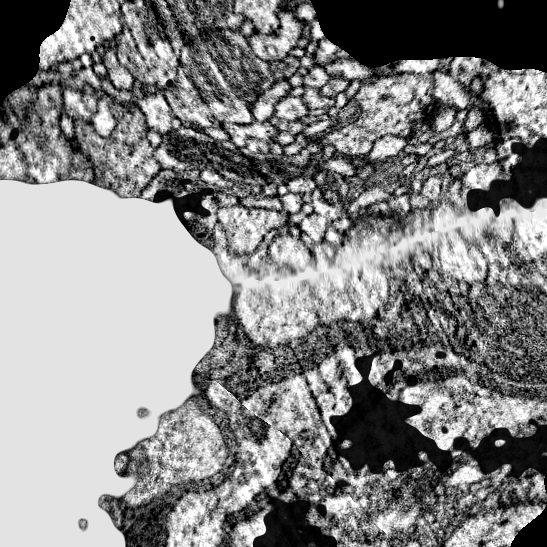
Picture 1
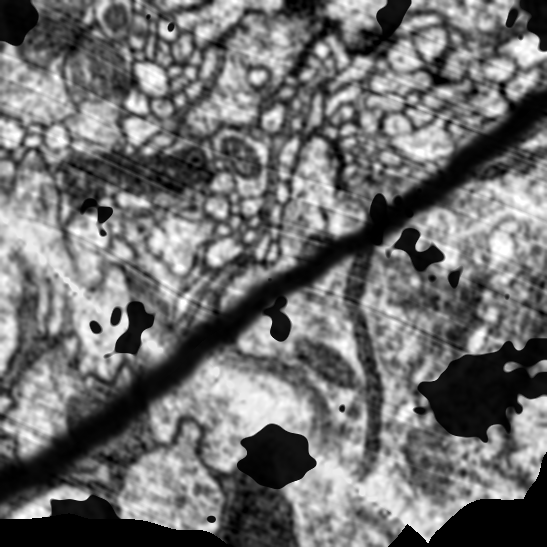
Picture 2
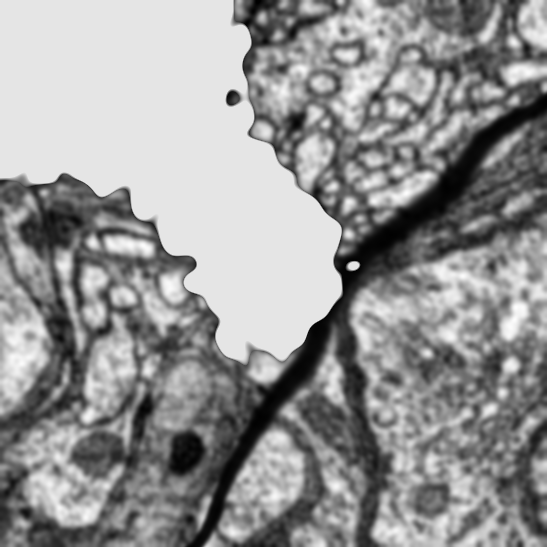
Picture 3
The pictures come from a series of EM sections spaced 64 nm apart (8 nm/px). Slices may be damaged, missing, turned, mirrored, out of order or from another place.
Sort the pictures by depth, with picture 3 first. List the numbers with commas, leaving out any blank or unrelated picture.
3, 2, 1

